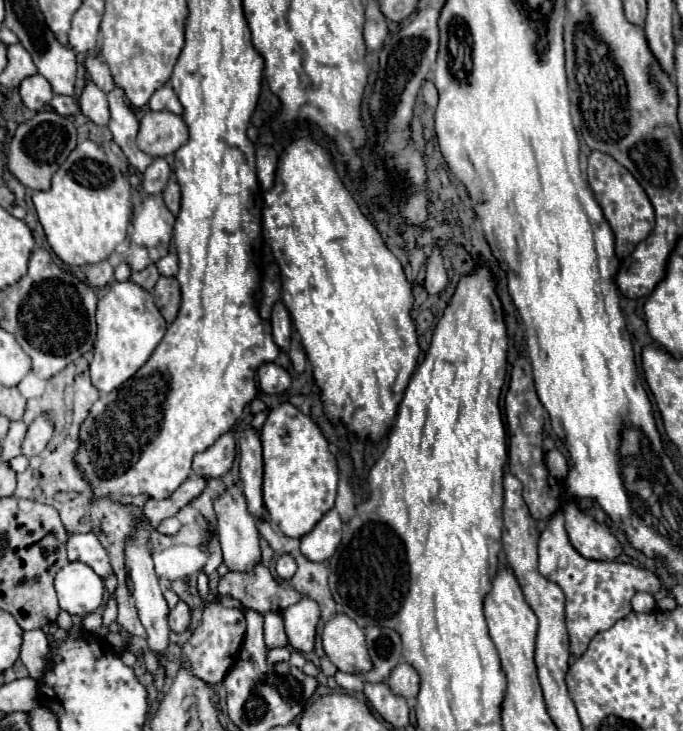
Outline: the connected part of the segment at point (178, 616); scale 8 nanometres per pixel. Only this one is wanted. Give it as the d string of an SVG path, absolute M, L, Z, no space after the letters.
M178 602L176 608L170 610L170 630L174 632L184 632L190 624L190 616L192 616L192 610L188 608L186 602Z

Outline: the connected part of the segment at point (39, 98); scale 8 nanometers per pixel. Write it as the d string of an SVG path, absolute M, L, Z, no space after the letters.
M34 74L20 84L20 98L28 110L44 110L50 104L52 96L54 92L50 88L50 82L40 74Z

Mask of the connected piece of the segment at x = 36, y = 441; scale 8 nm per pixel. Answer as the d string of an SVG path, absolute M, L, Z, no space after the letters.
M48 414L36 416L34 422L28 426L28 434L26 434L26 440L22 444L22 454L26 458L40 454L46 448L52 434L54 434L54 422L50 420L50 416Z

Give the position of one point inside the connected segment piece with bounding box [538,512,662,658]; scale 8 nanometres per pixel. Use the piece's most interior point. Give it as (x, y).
(598, 594)

